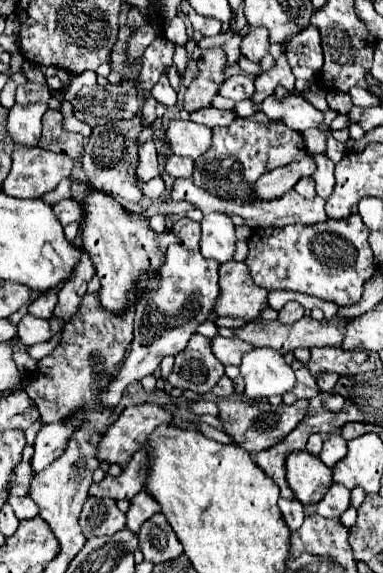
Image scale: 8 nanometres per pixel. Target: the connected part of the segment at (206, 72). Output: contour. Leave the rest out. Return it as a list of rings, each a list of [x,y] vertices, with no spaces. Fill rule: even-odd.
[[[195,46],[193,60],[199,64],[199,76],[191,82],[183,98],[183,108],[191,112],[211,106],[211,100],[219,94],[219,88],[225,80],[223,68],[227,64],[223,48],[201,50],[199,46]]]

